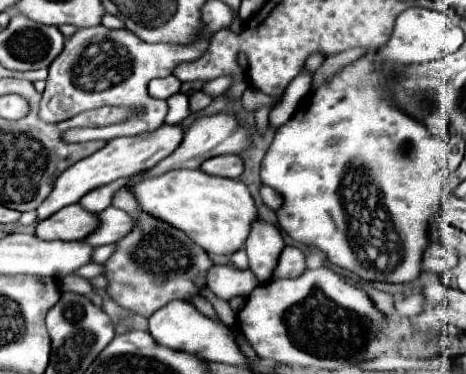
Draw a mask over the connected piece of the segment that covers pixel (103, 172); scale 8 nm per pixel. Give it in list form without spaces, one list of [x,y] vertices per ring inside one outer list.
[[[163,124],[161,128],[147,132],[147,134],[139,134],[139,136],[131,136],[131,138],[115,138],[111,142],[107,142],[105,148],[97,150],[95,154],[87,156],[85,160],[79,160],[77,164],[73,164],[71,168],[67,168],[55,182],[53,192],[43,200],[43,204],[37,208],[37,218],[45,220],[49,216],[53,216],[55,212],[59,212],[65,206],[77,204],[87,192],[107,186],[119,178],[131,178],[139,172],[145,172],[149,168],[153,168],[155,164],[159,164],[163,158],[167,158],[183,140],[183,130],[179,126],[171,126],[171,124]]]

